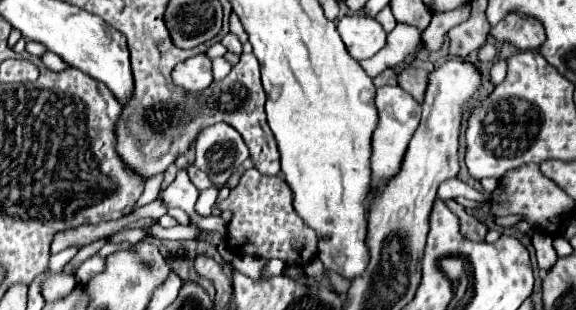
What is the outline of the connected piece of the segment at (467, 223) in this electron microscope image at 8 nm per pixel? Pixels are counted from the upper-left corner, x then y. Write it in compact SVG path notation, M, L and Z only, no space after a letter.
M446 200L446 204L448 204L448 208L460 218L460 232L462 232L462 236L464 238L468 238L468 240L472 240L472 242L482 242L484 240L484 236L486 236L486 226L482 224L482 222L478 222L474 216L470 216L462 206L458 206L456 202L452 202L452 200Z

